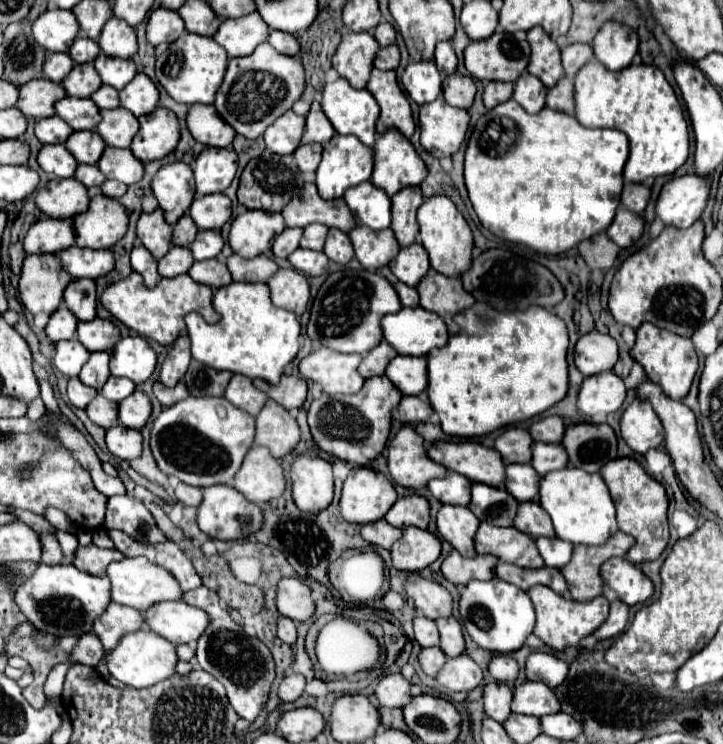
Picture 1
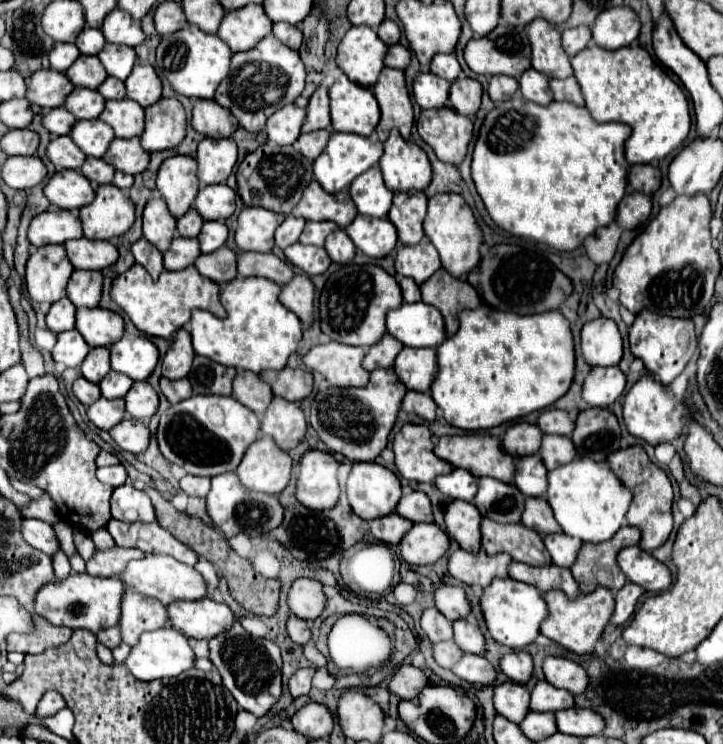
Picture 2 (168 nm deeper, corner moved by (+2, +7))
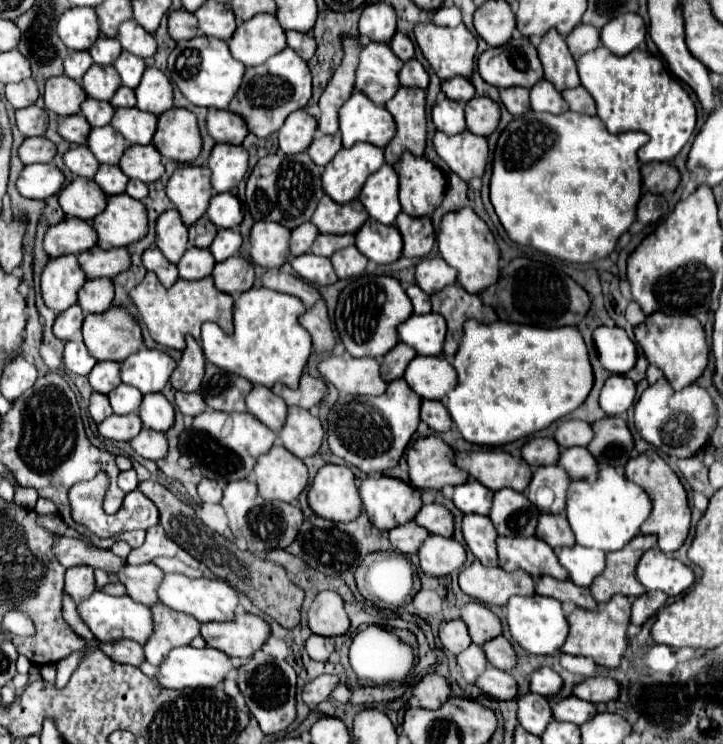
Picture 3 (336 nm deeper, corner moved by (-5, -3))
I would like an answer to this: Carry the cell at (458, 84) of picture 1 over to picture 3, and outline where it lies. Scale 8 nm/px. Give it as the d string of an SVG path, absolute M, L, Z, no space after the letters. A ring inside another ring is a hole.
M475 96L465 104L467 130L477 136L489 136L499 122L499 104L487 96Z

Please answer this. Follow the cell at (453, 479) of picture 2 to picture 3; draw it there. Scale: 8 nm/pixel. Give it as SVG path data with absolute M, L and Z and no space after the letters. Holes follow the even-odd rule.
M469 478L465 484L455 486L453 504L463 514L487 514L491 508L491 496L493 496L493 492L489 488L485 488L477 480Z

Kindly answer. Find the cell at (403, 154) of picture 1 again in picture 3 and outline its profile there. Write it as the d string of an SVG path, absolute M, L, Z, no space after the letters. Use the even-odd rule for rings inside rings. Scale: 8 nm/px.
M403 152L395 164L399 176L399 200L403 212L411 216L429 216L445 196L445 176L427 158Z

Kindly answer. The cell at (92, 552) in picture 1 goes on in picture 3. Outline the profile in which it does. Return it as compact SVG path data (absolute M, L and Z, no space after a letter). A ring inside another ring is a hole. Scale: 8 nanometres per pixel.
M141 564L141 566L123 566L117 574L117 580L127 588L127 594L137 600L143 602L145 606L151 606L157 602L157 586L159 580L163 578L163 572L153 564Z

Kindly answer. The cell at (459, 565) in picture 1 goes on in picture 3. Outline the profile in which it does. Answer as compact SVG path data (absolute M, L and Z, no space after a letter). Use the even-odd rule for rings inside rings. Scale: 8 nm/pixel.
M479 560L459 572L459 586L467 596L497 606L503 606L513 594L535 594L535 582L525 570L507 572L499 566L483 566Z

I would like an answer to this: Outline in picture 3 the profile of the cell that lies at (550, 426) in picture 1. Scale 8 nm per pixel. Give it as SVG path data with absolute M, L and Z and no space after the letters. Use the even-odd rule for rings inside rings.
M565 420L555 430L555 442L561 448L569 446L587 446L591 442L591 426L583 420Z

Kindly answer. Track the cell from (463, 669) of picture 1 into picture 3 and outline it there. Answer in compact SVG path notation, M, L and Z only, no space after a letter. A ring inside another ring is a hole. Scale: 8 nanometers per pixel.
M487 666L475 684L495 700L513 700L517 694L517 682L513 680L513 676L493 666Z

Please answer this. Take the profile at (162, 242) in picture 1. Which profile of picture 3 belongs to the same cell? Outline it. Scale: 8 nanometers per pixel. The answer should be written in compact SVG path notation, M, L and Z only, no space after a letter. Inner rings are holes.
M165 210L157 218L155 244L173 264L177 264L187 250L187 226L181 222L177 210Z

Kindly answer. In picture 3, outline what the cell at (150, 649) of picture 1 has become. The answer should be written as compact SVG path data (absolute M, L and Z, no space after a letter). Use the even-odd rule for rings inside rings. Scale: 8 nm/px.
M179 646L173 648L165 660L159 664L155 680L163 688L183 690L183 688L201 688L217 686L233 670L229 656L217 652L215 648L191 648Z

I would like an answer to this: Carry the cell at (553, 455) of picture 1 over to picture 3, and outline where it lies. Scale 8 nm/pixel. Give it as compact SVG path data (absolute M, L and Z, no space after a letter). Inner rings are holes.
M563 448L559 456L559 466L569 474L571 480L595 480L597 464L587 448Z

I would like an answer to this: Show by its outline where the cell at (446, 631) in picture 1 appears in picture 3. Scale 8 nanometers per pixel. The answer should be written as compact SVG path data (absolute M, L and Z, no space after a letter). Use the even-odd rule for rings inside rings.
M497 636L497 638L489 640L489 642L483 642L481 650L485 652L487 662L491 666L499 668L499 670L507 670L509 672L515 666L515 652L513 652L509 640L503 638L503 636Z

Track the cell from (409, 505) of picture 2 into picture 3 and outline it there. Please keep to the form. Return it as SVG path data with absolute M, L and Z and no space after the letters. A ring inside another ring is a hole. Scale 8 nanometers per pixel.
M441 504L421 506L421 510L415 516L415 522L431 534L439 534L439 536L447 536L447 538L453 534L453 516Z

